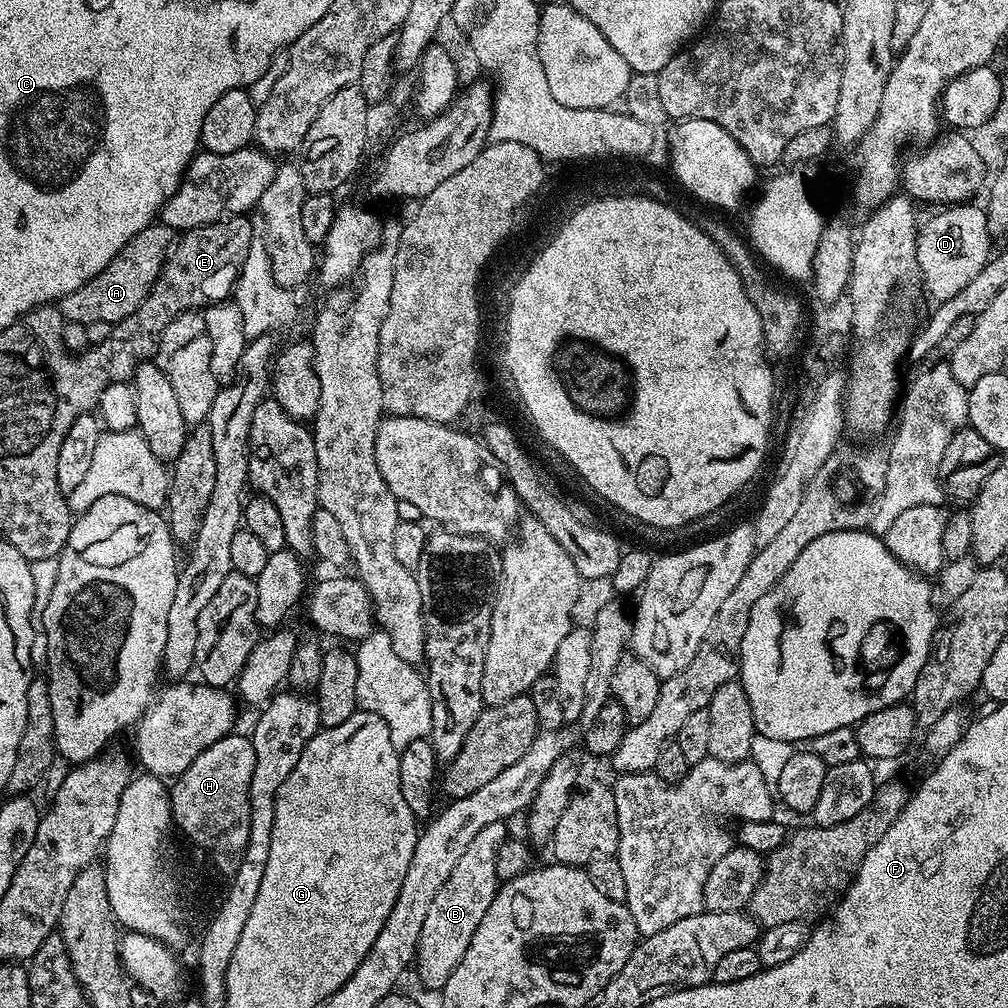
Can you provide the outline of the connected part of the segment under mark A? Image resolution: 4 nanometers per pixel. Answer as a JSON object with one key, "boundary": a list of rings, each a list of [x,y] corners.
{"boundary":[[[153,222],[134,234],[134,238],[130,238],[130,242],[126,242],[126,246],[118,250],[116,257],[98,275],[90,278],[90,282],[78,286],[74,294],[66,294],[58,301],[65,321],[84,325],[90,322],[110,322],[114,325],[130,318],[130,314],[134,314],[134,310],[138,310],[138,306],[142,306],[142,302],[150,294],[173,244],[172,229],[159,222]]]}

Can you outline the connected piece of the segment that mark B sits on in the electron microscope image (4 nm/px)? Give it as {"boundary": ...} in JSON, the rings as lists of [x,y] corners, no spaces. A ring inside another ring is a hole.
{"boundary":[[[491,824],[471,840],[462,858],[458,858],[450,878],[446,878],[442,890],[438,890],[434,897],[426,922],[422,922],[422,938],[418,938],[414,972],[420,975],[421,982],[428,988],[444,989],[458,962],[462,962],[462,954],[466,954],[466,946],[470,946],[470,938],[474,938],[474,930],[478,930],[478,922],[482,922],[482,914],[486,914],[486,910],[490,910],[490,902],[494,902],[496,890],[502,883],[496,873],[496,851],[506,839],[502,829],[500,824]]]}

